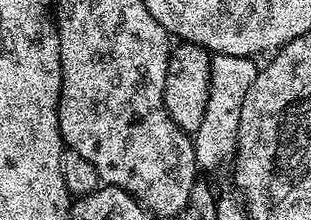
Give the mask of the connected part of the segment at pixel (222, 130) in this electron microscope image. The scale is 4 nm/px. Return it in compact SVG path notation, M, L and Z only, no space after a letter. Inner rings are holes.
M214 55L210 60L210 92L208 109L204 109L204 121L200 129L193 132L194 161L203 172L212 171L231 162L238 146L240 105L244 105L244 93L252 89L260 70L253 58L244 55Z

